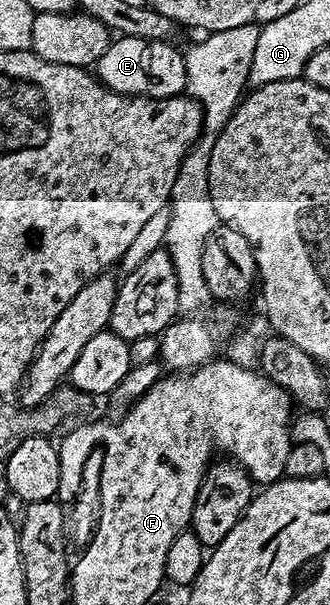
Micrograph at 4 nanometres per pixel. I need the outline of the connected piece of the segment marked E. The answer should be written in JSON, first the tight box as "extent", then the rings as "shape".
{"extent":[95,36,186,99],"shape":[[[120,36],[110,42],[107,53],[95,65],[100,81],[123,95],[141,95],[153,99],[182,94],[186,90],[186,65],[182,52],[166,40]]]}

